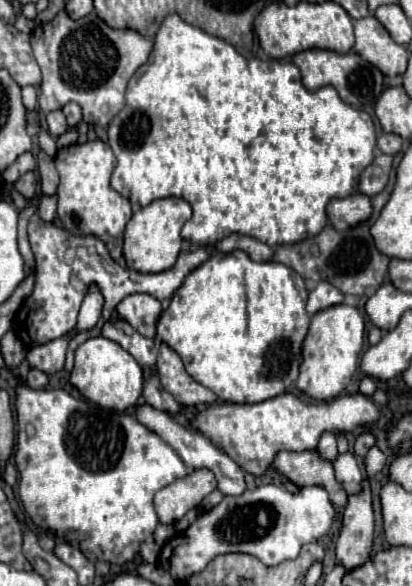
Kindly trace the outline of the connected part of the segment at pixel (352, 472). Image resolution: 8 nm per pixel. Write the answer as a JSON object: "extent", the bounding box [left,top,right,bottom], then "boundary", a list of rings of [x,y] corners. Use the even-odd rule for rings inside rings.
{"extent":[332,452,362,494],"boundary":[[[344,452],[344,454],[338,454],[336,460],[332,462],[334,464],[334,472],[336,472],[336,480],[344,486],[344,490],[348,494],[356,494],[362,490],[362,472],[356,464],[356,458],[352,452]]]}

